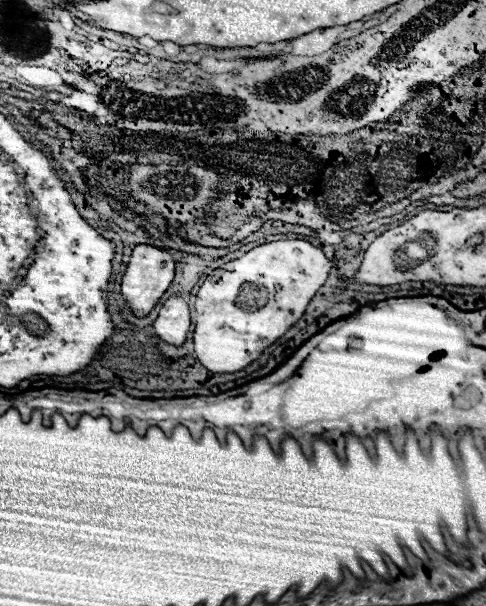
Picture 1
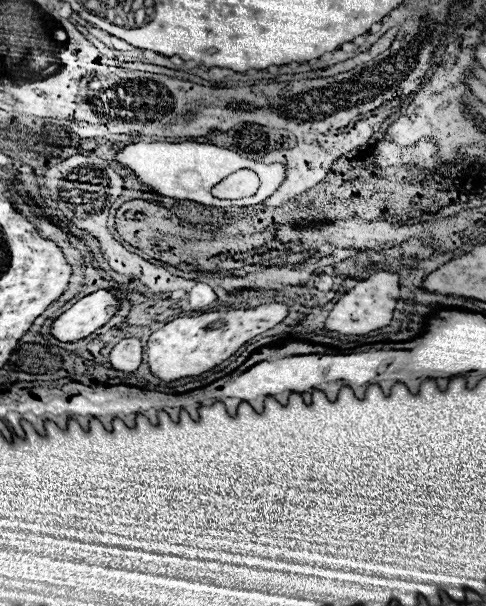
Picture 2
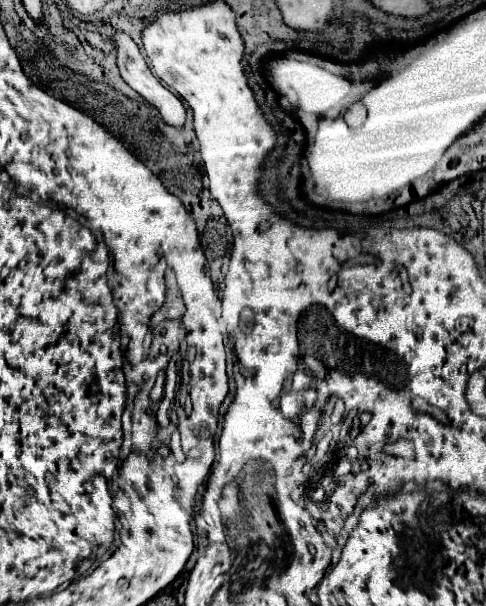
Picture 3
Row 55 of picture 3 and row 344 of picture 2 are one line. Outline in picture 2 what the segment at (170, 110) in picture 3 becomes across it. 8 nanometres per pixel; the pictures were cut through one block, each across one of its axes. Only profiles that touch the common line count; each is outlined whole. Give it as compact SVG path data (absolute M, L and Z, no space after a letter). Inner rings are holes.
M138 338L120 340L110 352L110 364L120 372L134 372L142 362L142 344Z

